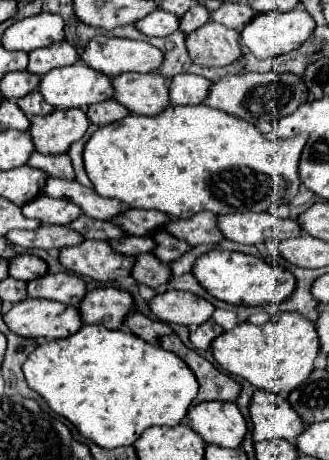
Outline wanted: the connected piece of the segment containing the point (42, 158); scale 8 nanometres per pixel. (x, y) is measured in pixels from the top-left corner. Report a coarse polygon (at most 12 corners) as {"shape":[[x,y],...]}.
{"shape":[[34,151],[28,165],[48,177],[74,179],[68,155],[42,155]]}

